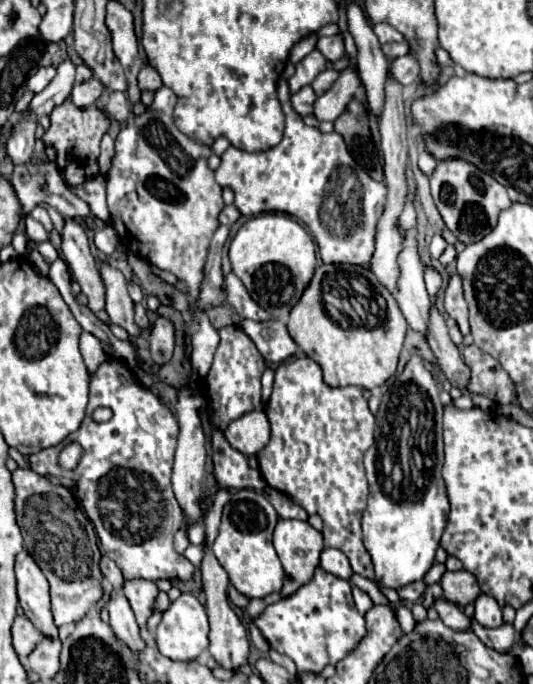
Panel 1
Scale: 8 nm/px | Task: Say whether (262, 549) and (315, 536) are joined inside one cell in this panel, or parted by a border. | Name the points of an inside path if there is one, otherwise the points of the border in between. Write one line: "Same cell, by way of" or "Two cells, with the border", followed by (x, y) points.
Two cells, with the border (279, 518), (278, 524), (274, 529), (273, 546), (285, 571), (283, 587), (280, 592)

